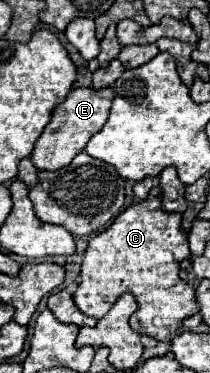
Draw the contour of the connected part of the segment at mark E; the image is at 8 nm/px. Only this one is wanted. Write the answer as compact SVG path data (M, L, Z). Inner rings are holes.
M87 87L71 89L69 95L61 103L55 105L51 121L47 123L47 127L39 135L35 149L31 153L33 165L37 169L47 169L47 171L57 171L61 167L67 167L71 163L71 159L79 151L85 149L87 139L91 135L95 135L105 125L113 97L115 97L115 91L111 87L105 87L105 89L99 89L99 91L87 89Z

